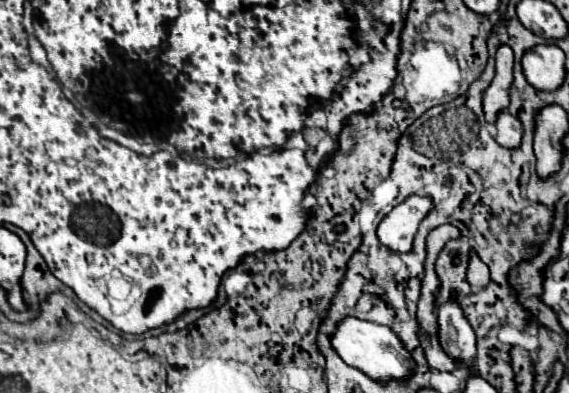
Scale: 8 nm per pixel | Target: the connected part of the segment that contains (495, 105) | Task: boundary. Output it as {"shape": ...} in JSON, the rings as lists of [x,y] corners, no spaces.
{"shape":[[[502,45],[496,53],[496,77],[484,95],[484,113],[490,125],[494,125],[498,115],[510,105],[510,87],[514,81],[512,67],[514,67],[514,53],[508,45]]]}

